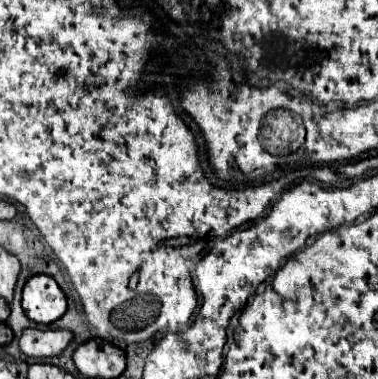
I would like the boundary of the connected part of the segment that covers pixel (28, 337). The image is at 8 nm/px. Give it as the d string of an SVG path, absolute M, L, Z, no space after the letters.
M26 329L20 337L20 351L30 357L56 357L68 347L72 337L68 329Z

